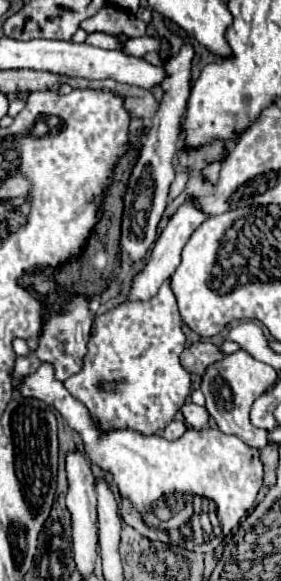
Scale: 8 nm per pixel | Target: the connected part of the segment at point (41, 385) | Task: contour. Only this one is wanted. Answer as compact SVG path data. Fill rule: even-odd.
M47 362L41 364L35 374L23 378L21 386L17 386L17 394L25 398L37 398L61 412L71 430L81 436L89 462L111 478L119 498L123 498L119 500L119 516L139 534L145 530L145 526L163 532L149 506L153 506L153 502L165 494L181 492L213 500L223 536L231 534L233 528L237 528L239 522L255 506L255 496L263 486L263 464L259 460L259 450L247 446L237 436L227 436L217 428L189 428L179 440L165 440L161 434L143 436L131 428L115 428L103 432L87 406L67 392L63 382L55 378L53 366ZM141 514L145 526L141 526Z

